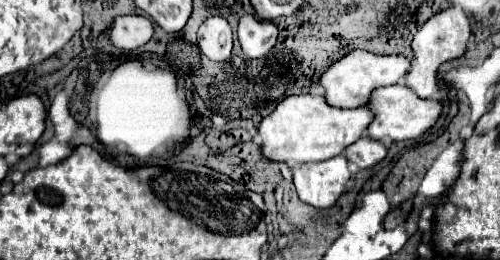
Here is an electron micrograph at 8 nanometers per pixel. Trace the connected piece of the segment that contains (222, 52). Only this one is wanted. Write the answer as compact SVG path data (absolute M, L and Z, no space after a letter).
M209 17L199 27L199 49L213 61L225 61L231 55L231 25L223 17Z

